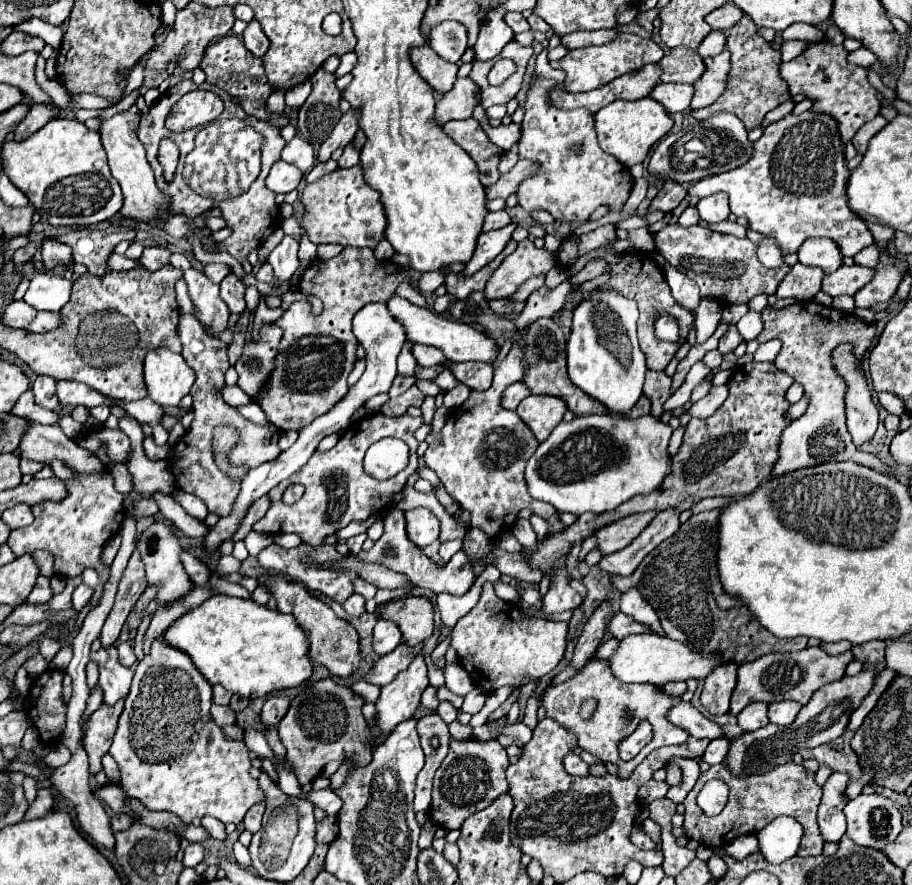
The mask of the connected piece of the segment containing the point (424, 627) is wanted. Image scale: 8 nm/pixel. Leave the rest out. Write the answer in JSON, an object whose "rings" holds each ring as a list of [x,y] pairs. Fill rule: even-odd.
{"rings":[[[405,596],[381,606],[381,618],[399,624],[403,642],[417,646],[435,632],[435,606],[423,596]]]}

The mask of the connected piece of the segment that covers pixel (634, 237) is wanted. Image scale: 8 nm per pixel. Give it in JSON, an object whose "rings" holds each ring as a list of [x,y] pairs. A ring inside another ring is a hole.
{"rings":[[[639,228],[639,230],[617,230],[617,236],[623,238],[623,240],[629,240],[633,242],[635,250],[639,252],[653,252],[655,250],[655,244],[653,244],[653,236],[645,230],[645,228]]]}

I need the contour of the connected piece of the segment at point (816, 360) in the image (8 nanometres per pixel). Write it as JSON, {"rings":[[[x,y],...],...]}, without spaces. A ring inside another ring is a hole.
{"rings":[[[797,302],[781,310],[767,306],[763,310],[763,326],[765,328],[757,336],[757,340],[765,342],[769,338],[779,338],[783,342],[775,366],[779,366],[779,370],[787,372],[799,384],[803,384],[805,394],[809,396],[809,406],[805,414],[795,422],[791,422],[787,430],[781,434],[779,460],[775,462],[771,476],[783,476],[801,468],[811,468],[817,464],[841,462],[841,460],[851,460],[855,464],[863,464],[877,472],[893,474],[889,464],[885,464],[871,452],[859,450],[853,444],[851,434],[845,426],[845,406],[843,406],[845,386],[839,374],[835,374],[831,366],[831,350],[841,342],[851,342],[855,348],[855,356],[861,360],[863,352],[871,346],[871,340],[875,336],[875,324],[861,322],[855,314],[843,314],[835,308],[825,308],[817,302]]]}

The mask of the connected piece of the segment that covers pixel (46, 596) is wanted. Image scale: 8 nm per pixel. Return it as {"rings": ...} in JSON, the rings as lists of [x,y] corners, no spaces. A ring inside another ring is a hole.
{"rings":[[[39,576],[27,602],[31,604],[43,604],[43,602],[49,602],[51,600],[51,588],[49,588],[49,578],[47,576]]]}

